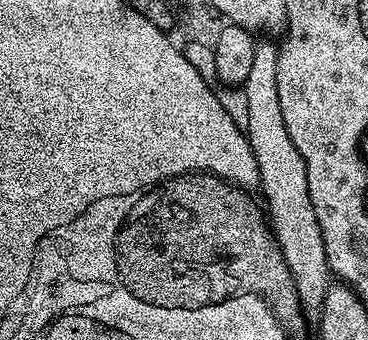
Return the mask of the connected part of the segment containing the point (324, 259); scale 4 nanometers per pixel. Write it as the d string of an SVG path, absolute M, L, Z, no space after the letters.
M262 41L255 42L254 52L252 53L252 66L248 72L248 77L244 84L246 90L246 123L244 119L244 130L246 133L246 140L252 145L252 153L256 157L256 165L260 169L260 192L266 197L265 206L268 208L268 222L273 230L275 239L278 240L278 248L284 257L284 263L288 265L288 271L292 273L292 279L296 285L298 300L302 305L302 313L307 320L318 321L322 317L322 308L326 306L326 294L332 282L332 272L328 265L328 257L324 253L324 237L320 233L320 221L316 221L316 209L312 209L312 197L308 195L308 173L304 165L304 157L300 157L300 149L296 149L296 145L292 145L292 137L288 137L288 125L284 125L284 116L280 114L280 93L276 90L276 69L278 68L278 47L275 44L262 43Z

